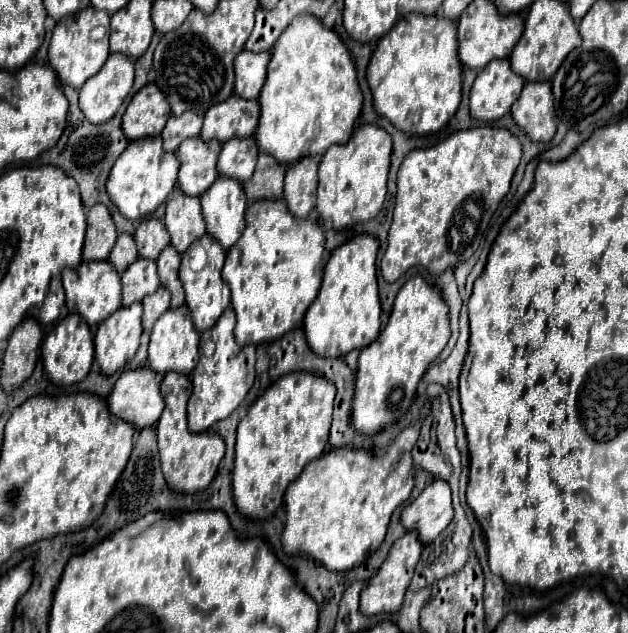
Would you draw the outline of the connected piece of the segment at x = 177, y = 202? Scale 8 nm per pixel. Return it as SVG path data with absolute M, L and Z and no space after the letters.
M174 188L166 200L164 224L170 232L172 246L184 254L192 242L206 232L206 222L200 208L200 198L186 196L180 188Z

